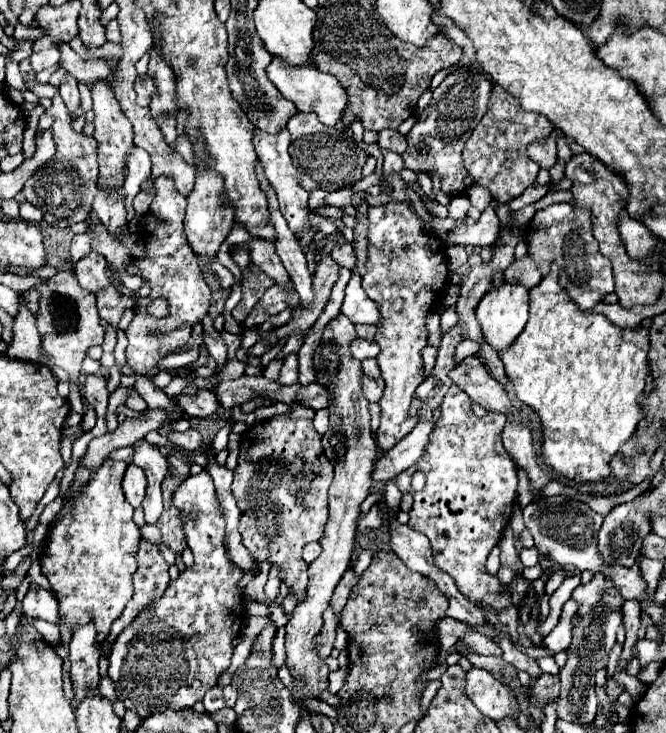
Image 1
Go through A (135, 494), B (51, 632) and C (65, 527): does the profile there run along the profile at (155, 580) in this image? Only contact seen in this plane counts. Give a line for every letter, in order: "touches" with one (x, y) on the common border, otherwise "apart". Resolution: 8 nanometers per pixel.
A: apart
B: apart
C: touches (132, 594)

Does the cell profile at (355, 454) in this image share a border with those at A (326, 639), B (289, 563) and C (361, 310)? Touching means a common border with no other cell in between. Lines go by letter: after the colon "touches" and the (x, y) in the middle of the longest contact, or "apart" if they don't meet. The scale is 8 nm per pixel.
A: touches (323, 620)
B: touches (328, 486)
C: touches (348, 318)

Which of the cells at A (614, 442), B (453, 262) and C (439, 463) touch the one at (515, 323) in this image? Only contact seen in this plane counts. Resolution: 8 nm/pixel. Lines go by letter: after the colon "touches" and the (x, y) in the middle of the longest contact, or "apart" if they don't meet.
A: touches (524, 326)
B: apart
C: apart

